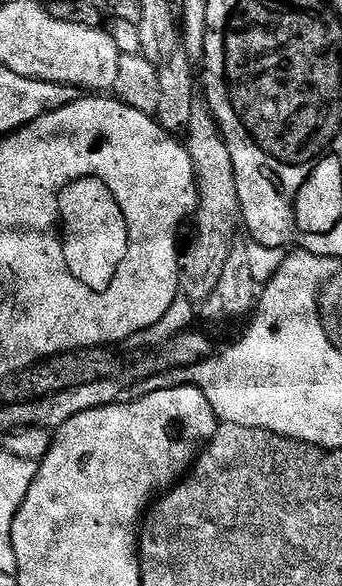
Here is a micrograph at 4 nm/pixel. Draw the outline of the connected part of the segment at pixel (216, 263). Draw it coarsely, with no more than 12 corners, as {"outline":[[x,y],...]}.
{"outline":[[197,108],[184,144],[197,179],[194,241],[178,285],[193,303],[214,291],[240,227],[233,161]]}

